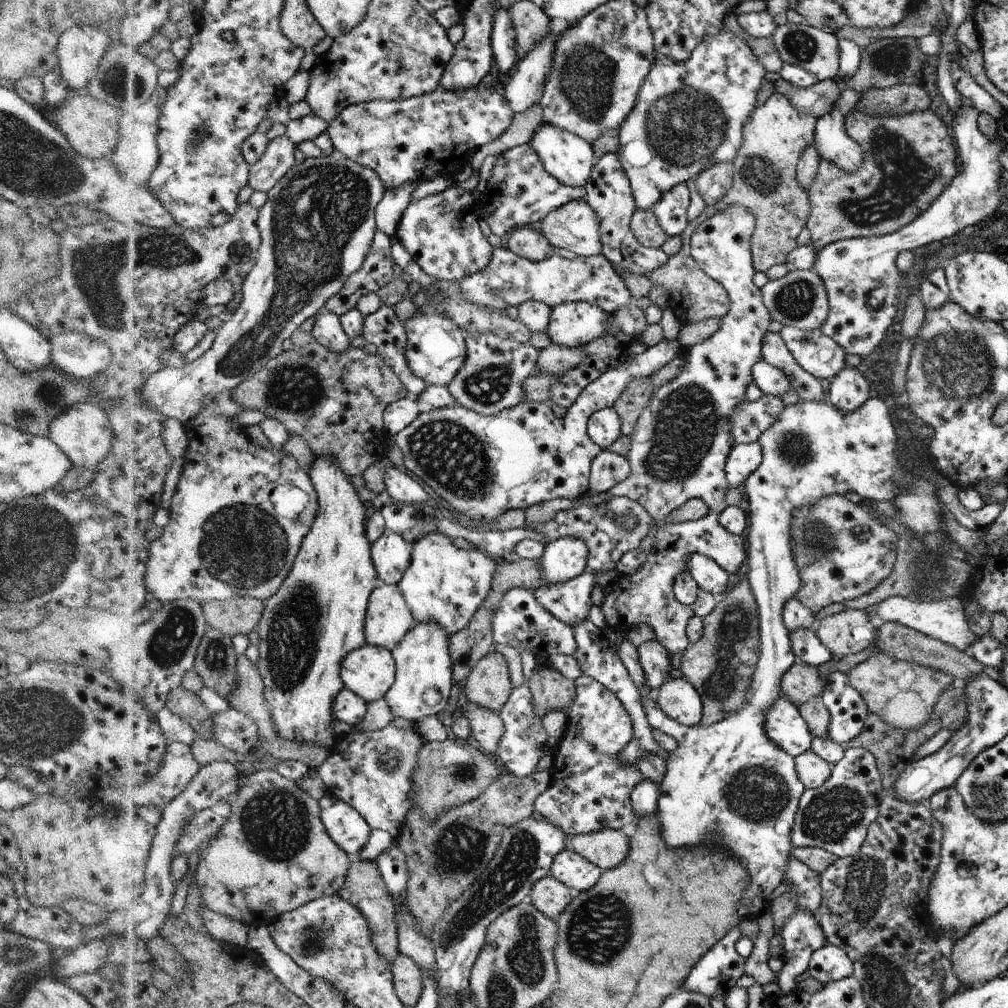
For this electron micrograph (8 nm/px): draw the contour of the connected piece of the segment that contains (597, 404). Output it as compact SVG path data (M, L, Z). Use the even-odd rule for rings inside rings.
M662 339L653 347L635 348L628 358L623 359L620 366L607 370L586 386L562 418L557 418L552 413L549 403L536 401L518 403L497 415L488 416L454 404L429 413L420 413L416 420L393 438L404 455L404 466L409 472L426 482L456 513L459 512L472 521L486 520L490 523L514 508L525 511L533 504L548 502L553 498L580 498L588 492L592 464L602 449L589 437L589 418L597 410L612 407L632 379L648 377L660 370L680 353L681 349L680 343L672 339Z

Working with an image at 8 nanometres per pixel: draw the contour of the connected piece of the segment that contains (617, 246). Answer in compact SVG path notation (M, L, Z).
M617 152L607 153L597 162L593 168L592 176L586 186L584 200L597 212L601 218L603 252L610 262L624 274L645 275L650 274L658 267L664 267L670 262L670 256L662 249L645 247L637 241L632 229L632 218L637 212L636 198L633 194L632 182L622 166L622 158Z

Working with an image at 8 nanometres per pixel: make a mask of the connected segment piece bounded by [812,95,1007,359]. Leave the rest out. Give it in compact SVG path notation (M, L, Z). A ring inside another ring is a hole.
M961 95L961 101L962 106L953 114L959 173L930 209L896 233L844 239L818 249L815 256L817 259L812 270L821 278L829 296L829 316L819 329L841 344L846 352L858 354L862 359L875 351L886 330L892 326L896 312L900 312L900 272L896 268L896 256L906 248L918 248L954 236L966 226L984 224L998 216L998 181L1001 178L998 172L1004 172L998 162L998 153L1001 148L1006 150L1006 140L998 136L991 141L984 136L977 123L980 112L972 105L970 98Z

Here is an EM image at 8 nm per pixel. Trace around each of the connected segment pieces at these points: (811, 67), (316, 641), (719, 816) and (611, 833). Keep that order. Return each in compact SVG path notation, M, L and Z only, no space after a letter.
M788 22L777 26L772 38L784 63L805 68L810 74L817 75L818 81L834 79L840 72L840 46L835 33L807 23Z
M324 455L323 457L315 458L311 467L311 473L314 477L314 484L318 487L318 492L321 496L321 512L318 515L313 532L306 537L305 544L298 555L290 576L286 579L282 588L272 598L267 600L267 607L258 629L261 638L259 644L261 646L261 659L258 662L258 666L265 680L265 695L267 696L267 700L274 706L274 724L280 737L294 742L297 742L298 739L308 742L316 741L321 745L330 747L338 744L336 732L332 730L332 720L336 719L333 706L337 700L337 696L347 687L342 676L342 667L345 664L345 658L350 653L368 644L366 623L369 616L371 598L374 594L374 589L377 588L379 583L379 574L375 569L373 559L373 543L369 539L368 522L371 510L365 504L365 501L360 498L358 488L354 486L350 474L341 467L339 460L334 455Z
M874 396L857 411L843 413L828 400L819 403L801 400L795 406L785 406L782 414L779 414L779 419L760 435L758 442L764 450L764 460L746 480L744 490L750 505L750 526L746 538L749 542L746 578L758 602L761 654L750 694L747 695L743 707L716 725L698 724L687 727L668 718L657 705L656 698L641 698L651 728L672 736L678 743L677 749L669 754L666 761L667 771L659 786L656 816L661 823L662 838L672 850L686 846L720 848L739 863L745 863L750 884L737 906L742 920L758 919L758 916L748 914L766 912L770 904L768 898L776 891L778 884L784 880L784 874L789 870L788 854L793 843L793 838L790 838L790 834L793 834L792 824L800 797L806 789L797 775L796 758L774 744L765 731L765 712L782 696L782 677L794 664L795 652L784 621L786 604L801 588L801 575L793 557L790 540L793 514L806 505L813 505L820 497L845 495L846 492L856 492L863 499L892 502L915 480L915 476L905 473L901 465L901 458L897 453L899 439L896 436L891 410L886 405L886 401Z
M604 829L598 833L569 837L572 851L585 856L601 867L602 872L626 862L631 852L631 840L621 830Z

